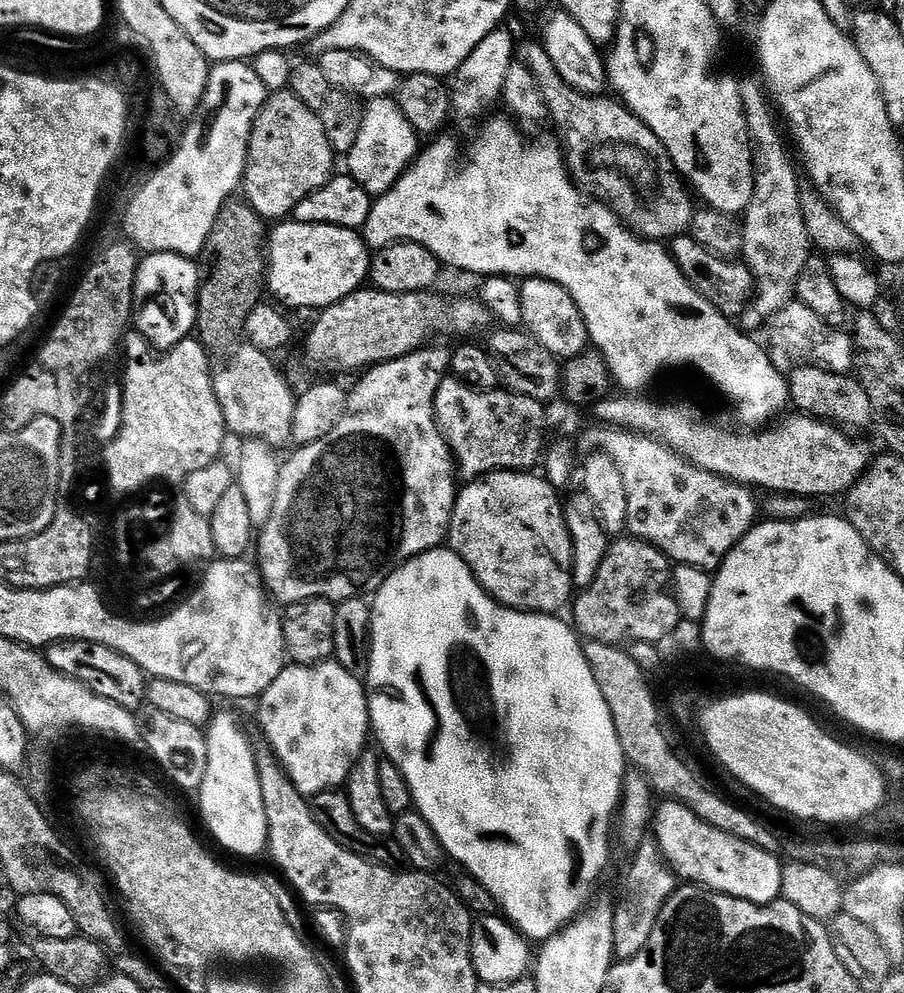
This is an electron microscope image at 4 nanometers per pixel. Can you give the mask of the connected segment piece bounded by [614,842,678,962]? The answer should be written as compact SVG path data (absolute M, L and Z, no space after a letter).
M641 843L635 852L636 861L624 880L624 893L621 894L620 901L615 901L614 904L614 956L620 962L634 960L639 952L644 951L666 902L678 888L677 877L664 863L655 843Z

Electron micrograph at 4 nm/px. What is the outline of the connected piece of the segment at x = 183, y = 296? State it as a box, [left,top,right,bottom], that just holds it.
[134,252,202,353]

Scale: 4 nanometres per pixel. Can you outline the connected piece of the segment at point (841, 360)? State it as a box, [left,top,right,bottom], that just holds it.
[767,302,858,374]

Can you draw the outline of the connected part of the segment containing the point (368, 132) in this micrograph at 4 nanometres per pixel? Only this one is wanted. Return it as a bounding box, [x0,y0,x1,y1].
[346,96,422,196]

